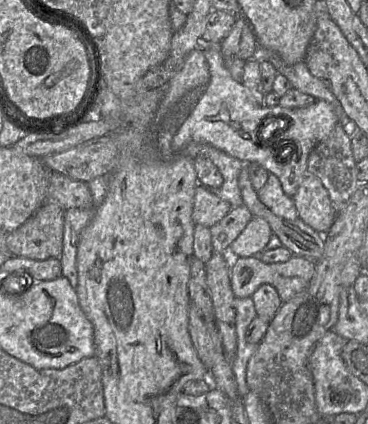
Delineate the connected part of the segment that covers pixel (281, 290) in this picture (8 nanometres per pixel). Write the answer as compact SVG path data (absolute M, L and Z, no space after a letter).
M297 255L282 263L264 263L259 256L231 258L231 286L238 298L252 297L261 285L270 284L276 288L282 302L287 302L307 289L315 272L314 262Z

